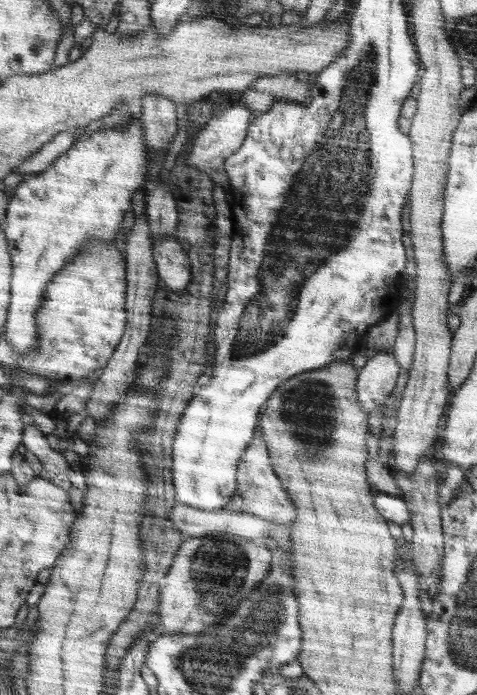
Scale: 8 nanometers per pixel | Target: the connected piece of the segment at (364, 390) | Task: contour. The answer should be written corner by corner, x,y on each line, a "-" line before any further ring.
391,350
368,358
359,372
356,388
358,402
366,414
370,414
388,398
401,371

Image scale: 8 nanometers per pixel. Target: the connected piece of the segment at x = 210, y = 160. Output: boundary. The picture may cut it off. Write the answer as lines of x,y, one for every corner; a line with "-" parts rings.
230,104
216,111
188,148
185,163
189,167
195,167
196,170
206,173
215,186
220,186
225,192
229,190
229,176
226,174
224,161
240,149
246,139
249,124
254,120
255,115
243,104

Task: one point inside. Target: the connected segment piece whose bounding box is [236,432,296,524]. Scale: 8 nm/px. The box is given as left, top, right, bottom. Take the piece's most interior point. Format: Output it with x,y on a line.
261,490

